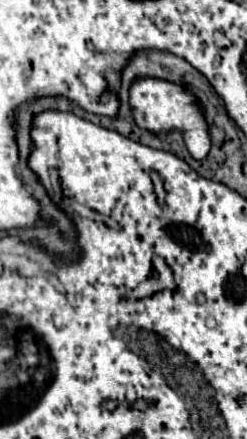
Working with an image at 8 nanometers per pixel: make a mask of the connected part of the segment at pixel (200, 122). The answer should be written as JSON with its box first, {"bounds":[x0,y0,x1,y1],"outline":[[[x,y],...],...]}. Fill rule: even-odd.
{"bounds":[129,79,212,159],"outline":[[[135,79],[129,87],[129,105],[131,105],[133,119],[139,129],[145,129],[153,135],[181,131],[189,153],[195,159],[205,159],[212,142],[207,121],[199,102],[198,104],[197,102],[197,98],[194,99],[194,95],[190,94],[185,87],[165,81],[165,79]],[[161,97],[169,97],[169,103],[167,103],[167,99],[163,101]]]}

